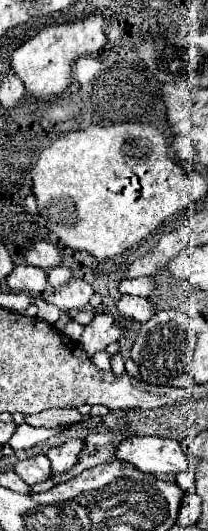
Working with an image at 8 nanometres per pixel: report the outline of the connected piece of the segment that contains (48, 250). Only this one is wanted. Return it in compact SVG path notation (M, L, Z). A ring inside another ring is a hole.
M37 241L33 247L29 247L25 251L23 257L25 257L27 263L31 263L35 267L41 267L45 271L55 267L55 265L61 265L61 261L63 261L61 251L55 245L47 243L47 241Z

